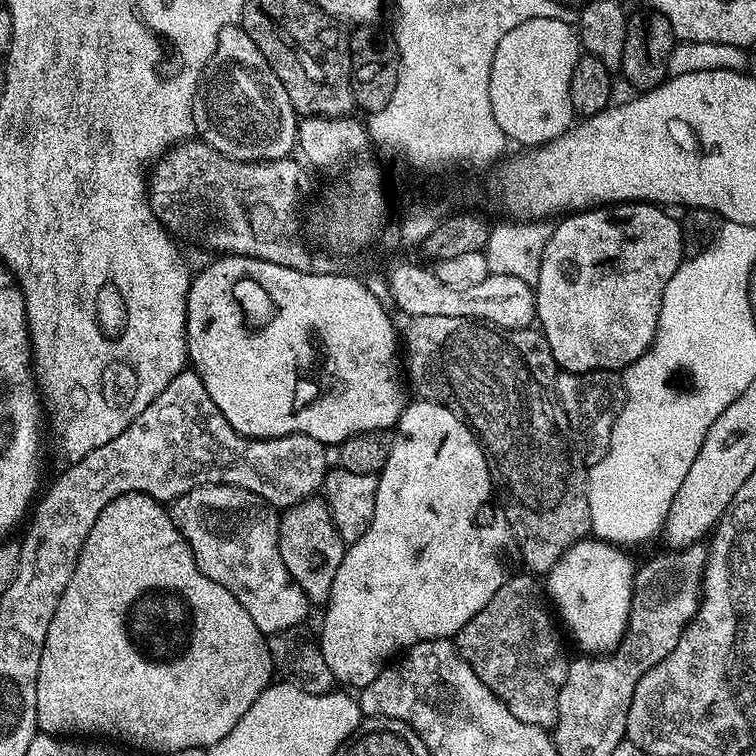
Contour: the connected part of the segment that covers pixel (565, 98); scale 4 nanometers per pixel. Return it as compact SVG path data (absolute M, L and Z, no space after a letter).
M530 18L530 22L514 26L514 30L498 42L498 50L494 50L494 62L490 66L490 110L494 110L494 122L498 122L502 134L511 143L513 140L531 150L540 144L549 144L572 127L574 113L570 102L570 78L581 55L577 29L569 21L558 18Z

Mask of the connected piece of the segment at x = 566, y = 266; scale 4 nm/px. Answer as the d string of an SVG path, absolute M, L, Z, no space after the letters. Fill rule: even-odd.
M625 202L623 204L605 204L603 206L597 206L594 208L585 208L579 212L573 212L571 214L565 215L564 220L560 225L555 225L552 228L552 233L550 234L550 240L546 242L546 250L542 252L541 265L538 269L538 278L534 285L534 291L536 293L536 319L535 323L538 325L539 331L543 332L546 342L550 346L550 354L554 354L556 359L557 369L566 372L603 372L605 370L613 370L612 368L617 368L617 370L623 370L628 367L629 364L634 363L638 358L642 358L642 354L648 352L648 347L654 342L656 337L656 331L658 330L658 314L662 310L662 294L666 294L666 282L670 282L670 278L674 278L676 271L680 269L680 265L684 263L686 257L683 251L684 239L682 238L682 230L680 229L680 220L677 217L672 217L671 211L665 210L663 207L649 204L647 202ZM676 247L676 252L664 252L667 248Z

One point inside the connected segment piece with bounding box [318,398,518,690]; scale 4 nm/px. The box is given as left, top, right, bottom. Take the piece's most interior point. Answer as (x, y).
(437, 550)

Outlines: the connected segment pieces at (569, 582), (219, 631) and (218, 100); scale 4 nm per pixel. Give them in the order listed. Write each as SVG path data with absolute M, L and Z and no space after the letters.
M585 538L567 548L562 558L558 558L556 565L546 573L546 592L554 605L555 615L566 632L566 627L568 627L567 635L570 640L570 635L572 635L572 640L580 647L581 653L611 653L612 649L619 646L620 639L626 634L632 609L632 582L636 575L637 565L632 564L631 558L624 552L627 551L623 547L610 544L606 540Z
M127 492L114 498L110 506L106 506L106 510L98 514L98 522L90 526L90 534L86 534L82 554L78 554L78 562L74 566L74 574L70 574L70 582L66 582L66 590L62 590L62 598L58 598L54 618L50 621L50 630L46 634L42 650L42 662L38 666L37 729L41 733L61 738L69 734L79 734L84 738L107 738L129 749L141 748L144 752L174 754L178 750L191 748L209 749L226 738L230 730L234 730L242 714L246 714L246 710L254 706L254 698L265 692L273 680L273 663L265 633L254 626L254 618L250 618L250 614L242 610L242 602L238 602L238 598L234 598L234 594L230 594L226 586L218 586L218 582L202 574L186 538L172 521L171 511L161 501L144 492Z
M239 23L222 26L222 34L218 34L218 46L200 75L192 117L196 127L195 135L214 146L214 150L235 160L283 160L293 155L298 144L298 115L290 95L267 64L261 50L258 50L258 46Z

